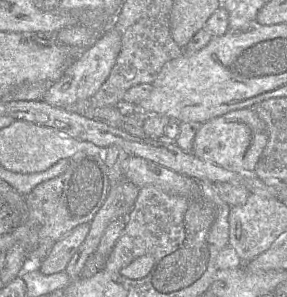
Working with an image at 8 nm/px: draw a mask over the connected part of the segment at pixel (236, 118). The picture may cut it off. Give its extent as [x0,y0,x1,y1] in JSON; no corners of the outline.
[191,108,268,174]

